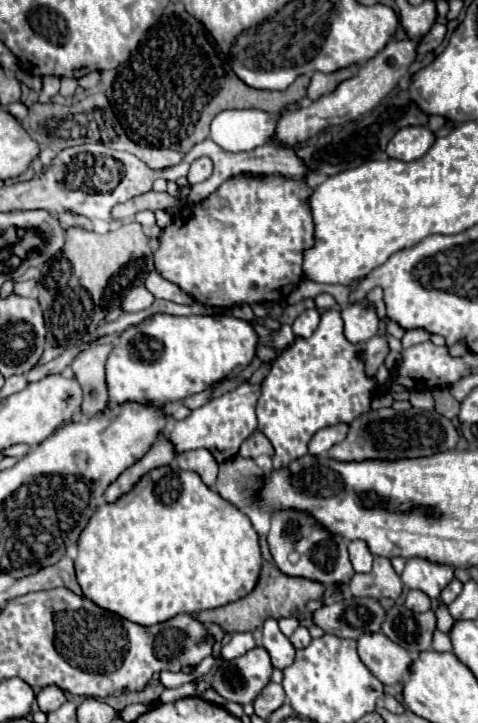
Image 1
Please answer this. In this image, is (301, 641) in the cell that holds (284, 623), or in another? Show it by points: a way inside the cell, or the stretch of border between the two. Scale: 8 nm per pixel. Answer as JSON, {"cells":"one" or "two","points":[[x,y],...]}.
{"cells":"two","points":[[289,638],[298,627],[304,626],[309,631]]}

